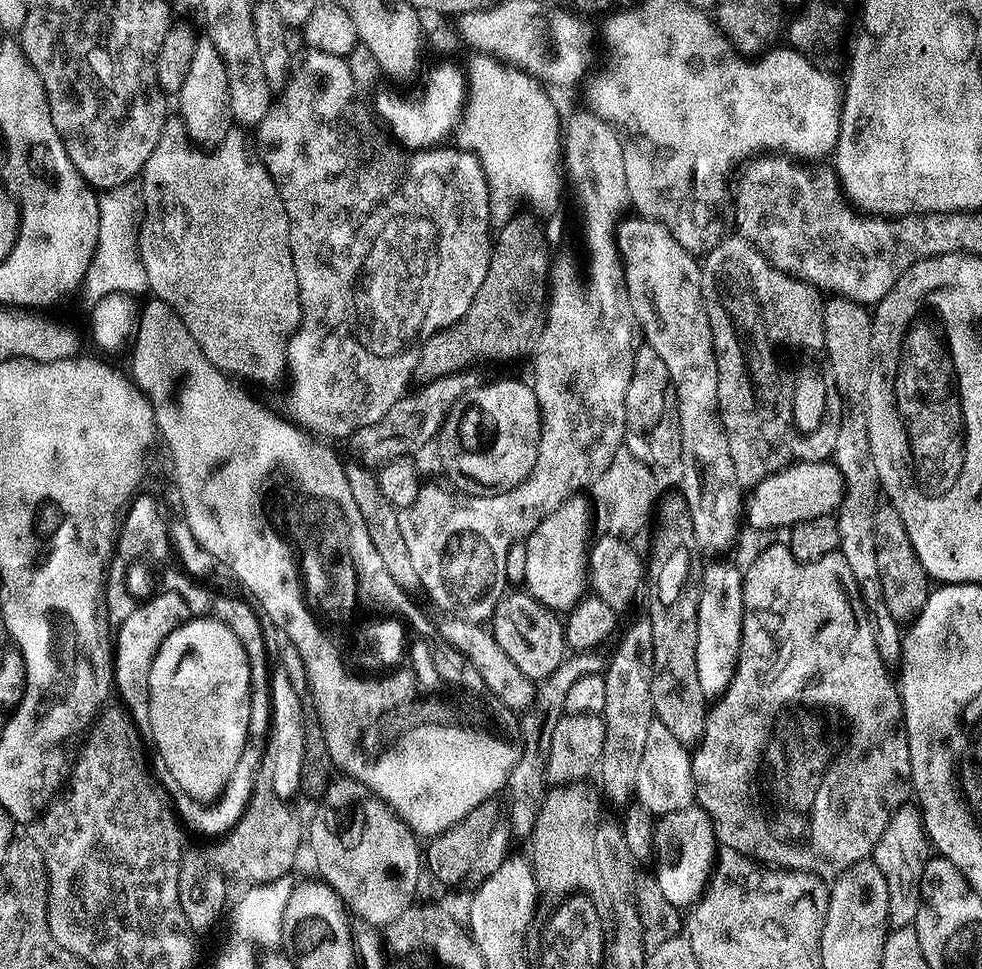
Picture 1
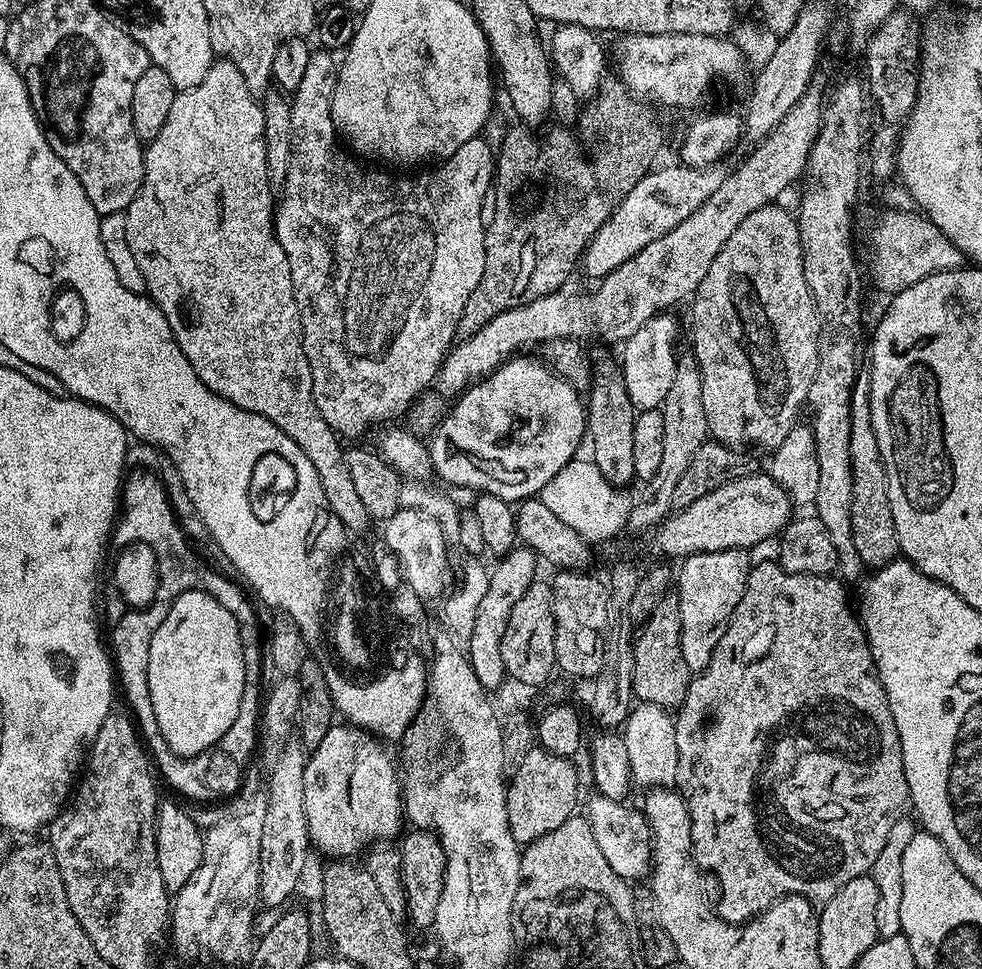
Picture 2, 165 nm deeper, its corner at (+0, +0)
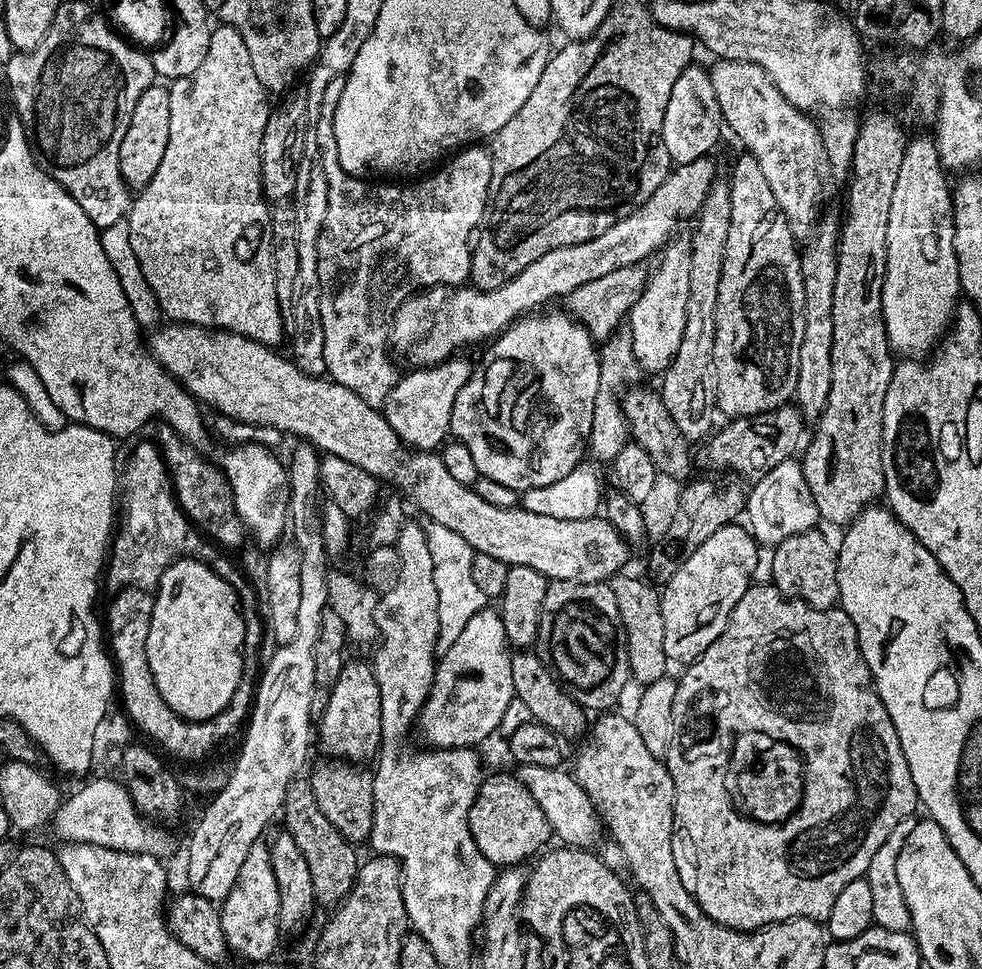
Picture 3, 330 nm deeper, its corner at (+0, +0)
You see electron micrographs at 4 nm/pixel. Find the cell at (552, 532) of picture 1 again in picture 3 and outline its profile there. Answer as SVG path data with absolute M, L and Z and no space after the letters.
M485 606L466 622L454 646L439 657L430 694L420 711L418 728L428 748L475 749L500 727L502 716L516 698L510 674L510 645L502 618L495 607Z

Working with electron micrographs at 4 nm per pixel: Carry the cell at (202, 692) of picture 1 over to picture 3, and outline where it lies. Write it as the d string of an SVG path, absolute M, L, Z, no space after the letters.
M187 558L173 559L172 563L160 575L160 584L154 590L150 634L146 634L146 662L150 662L150 674L154 674L154 686L158 686L158 694L162 698L162 702L166 702L166 706L170 706L170 710L174 710L174 714L178 714L183 720L203 722L214 718L222 710L226 710L230 698L234 698L234 694L238 690L238 682L244 673L245 651L246 617L240 610L240 603L236 597L235 590L232 589L232 585L225 582L222 578L218 578L218 574L214 574L211 566L203 564L200 560L189 560Z

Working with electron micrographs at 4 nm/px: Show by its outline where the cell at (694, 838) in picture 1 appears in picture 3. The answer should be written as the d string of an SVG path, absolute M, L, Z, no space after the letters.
M519 765L514 775L520 779L522 786L534 794L538 806L542 806L542 814L546 814L546 822L550 822L552 835L561 845L585 850L593 847L592 843L602 836L602 821L596 806L590 802L586 790L578 786L575 775L571 771L564 772L563 767Z

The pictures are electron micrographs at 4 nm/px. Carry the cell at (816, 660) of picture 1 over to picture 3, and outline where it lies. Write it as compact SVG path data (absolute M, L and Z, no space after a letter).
M754 582L738 598L738 606L726 622L726 630L706 646L706 650L676 680L674 694L674 734L670 738L666 763L670 778L674 778L674 810L679 831L688 835L692 852L696 855L696 877L690 880L690 891L698 906L714 922L739 932L755 932L768 924L793 920L796 916L827 922L830 909L842 889L850 882L861 879L870 866L870 858L878 846L886 842L894 826L902 818L913 815L918 808L914 778L910 778L910 766L906 754L902 754L902 742L898 742L898 730L882 706L882 698L872 683L870 666L862 658L858 646L858 634L854 622L844 609L815 608L800 600L790 600L771 582Z

